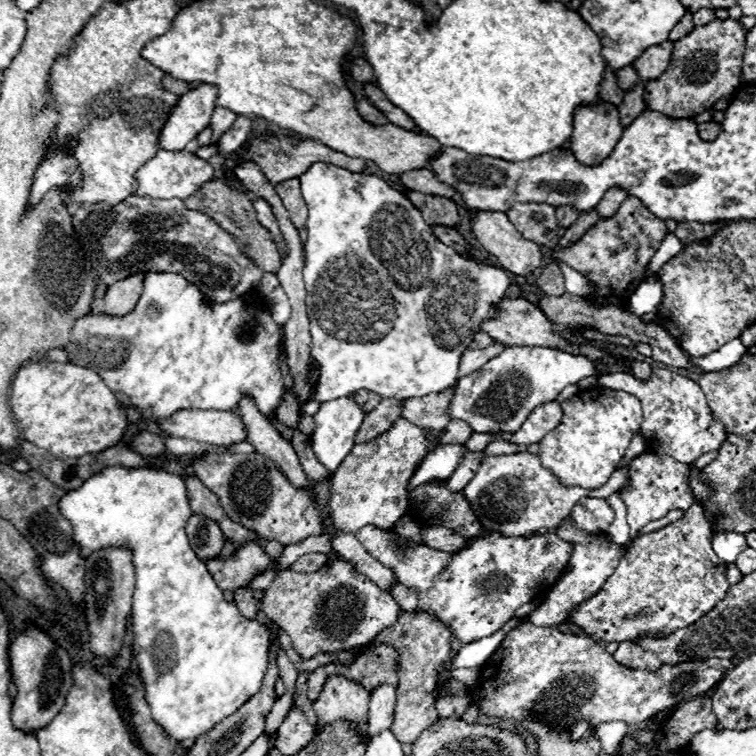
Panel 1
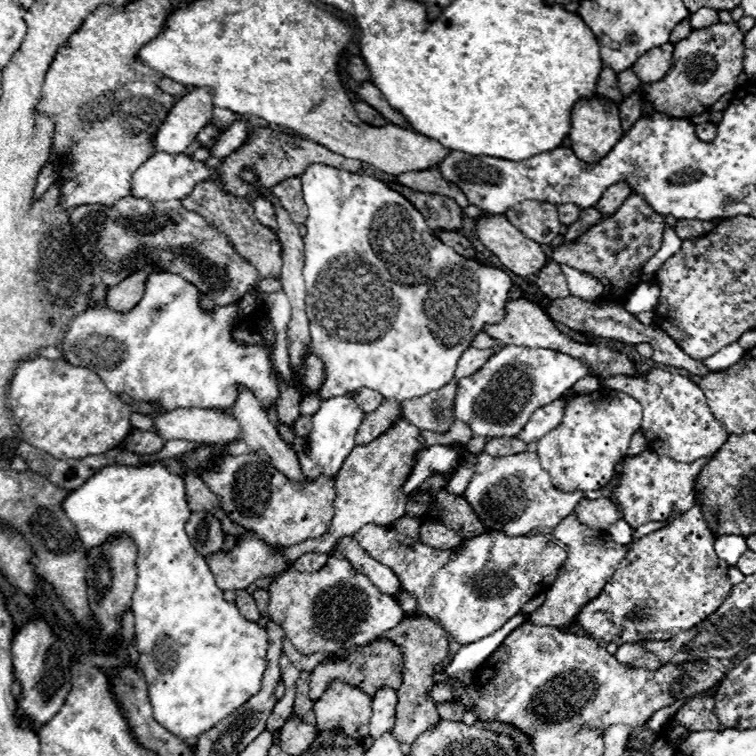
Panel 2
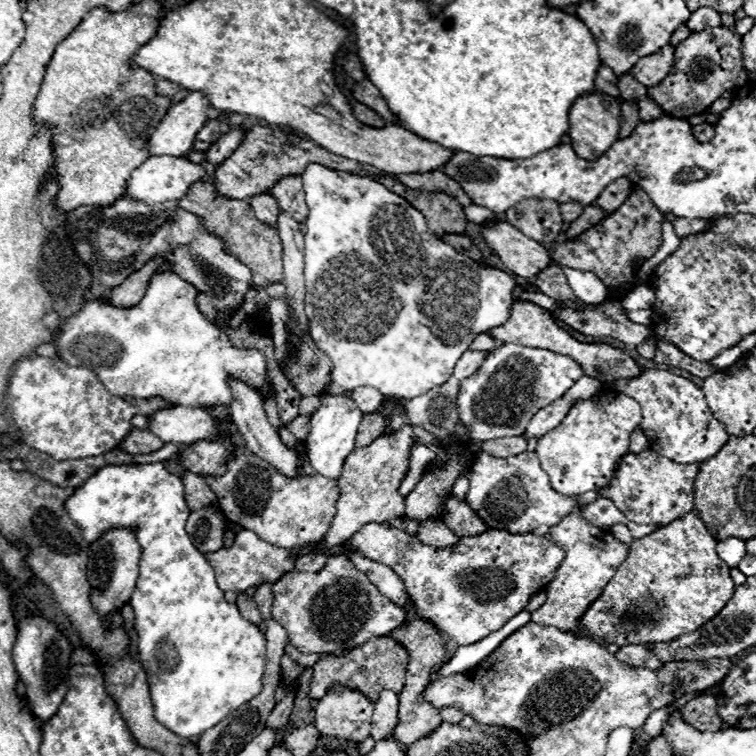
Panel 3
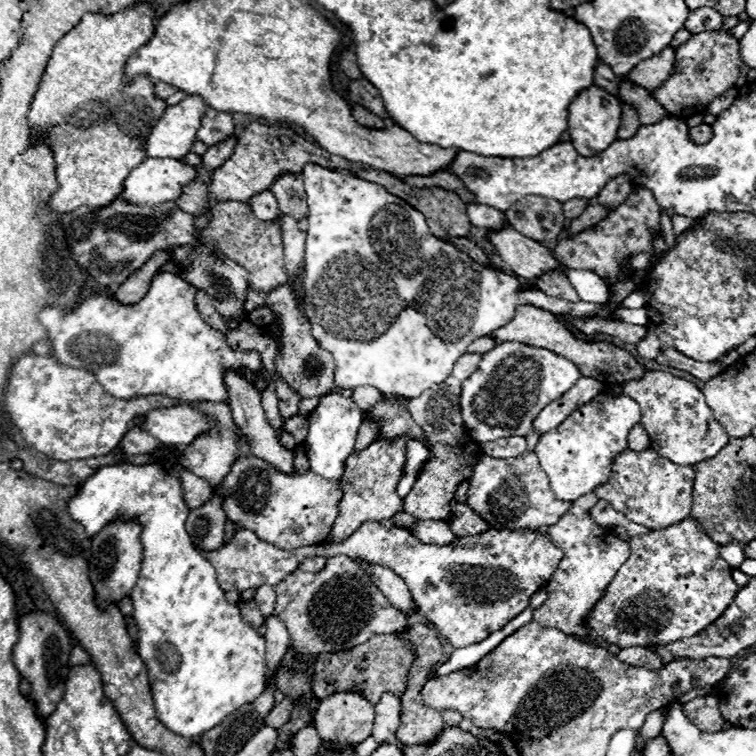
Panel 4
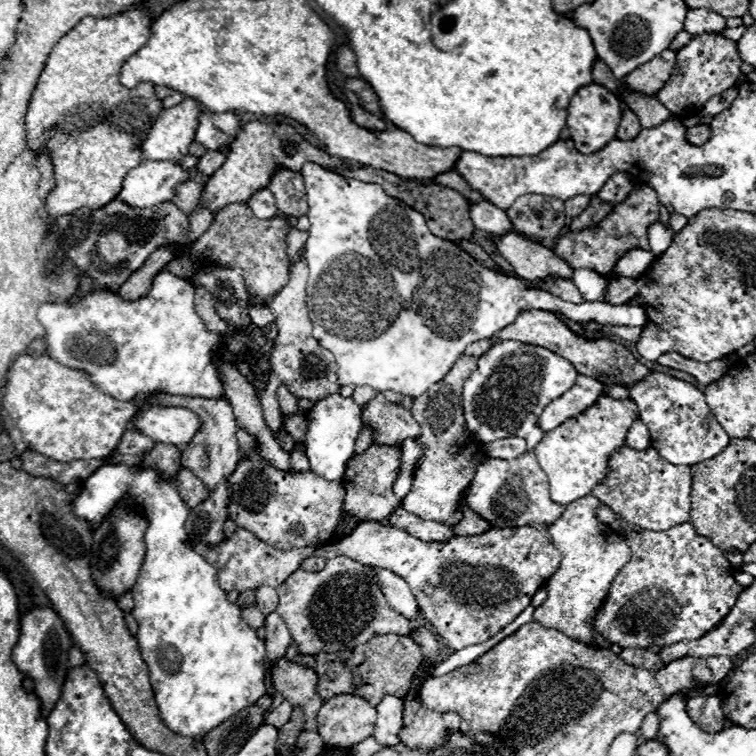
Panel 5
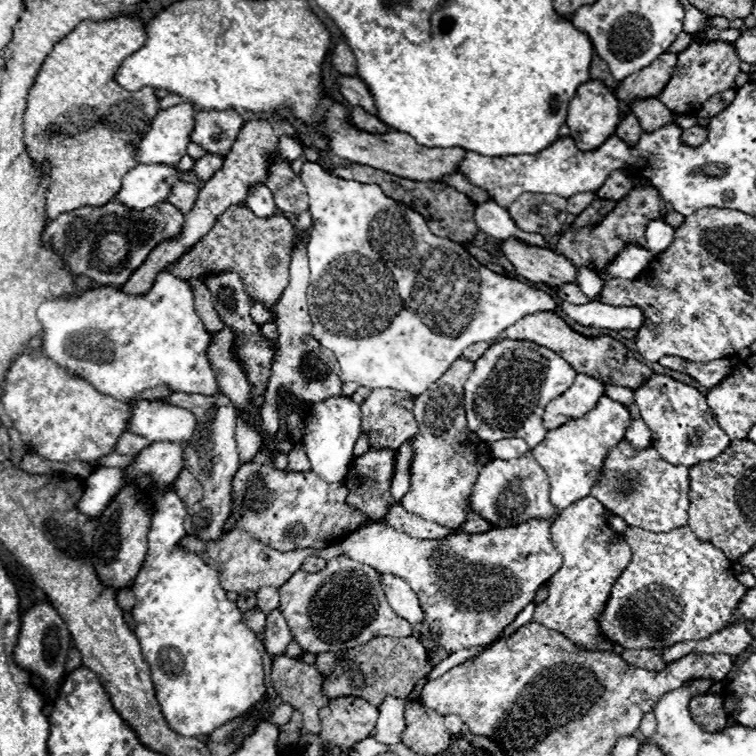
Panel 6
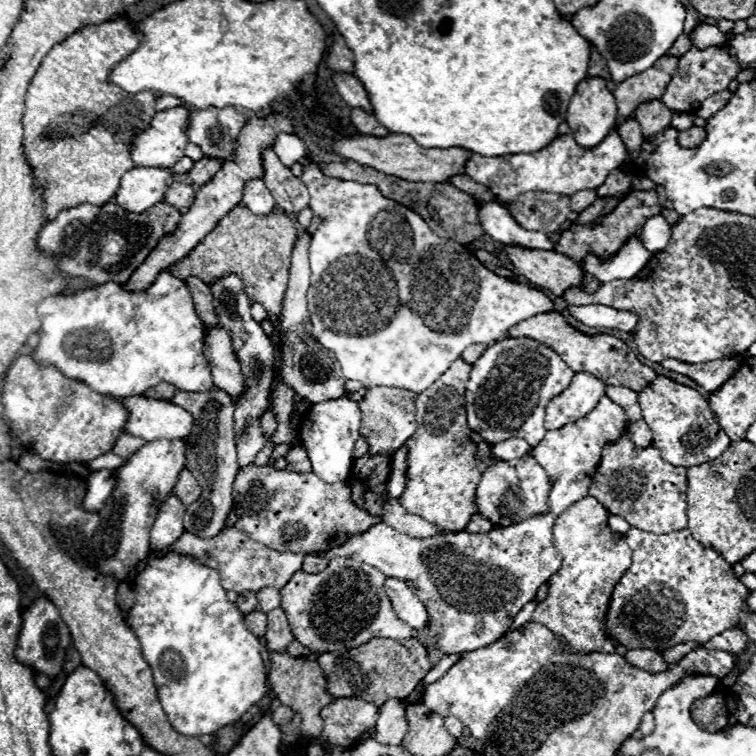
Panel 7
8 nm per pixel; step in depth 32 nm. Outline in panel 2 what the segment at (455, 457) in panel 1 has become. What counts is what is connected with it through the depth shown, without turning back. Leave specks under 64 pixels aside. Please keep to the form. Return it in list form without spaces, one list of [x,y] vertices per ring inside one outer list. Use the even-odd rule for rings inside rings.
[[[432,446],[430,450],[424,450],[420,454],[420,458],[416,460],[410,478],[404,484],[404,492],[410,494],[426,478],[430,478],[434,474],[448,474],[450,470],[454,470],[458,458],[464,452],[466,452],[464,446]]]

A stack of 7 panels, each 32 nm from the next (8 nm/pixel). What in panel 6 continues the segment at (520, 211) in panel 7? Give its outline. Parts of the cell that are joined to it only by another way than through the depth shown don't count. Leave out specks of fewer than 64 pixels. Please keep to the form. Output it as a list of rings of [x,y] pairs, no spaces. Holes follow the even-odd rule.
[[[522,194],[510,208],[510,218],[520,230],[554,238],[566,222],[566,198],[554,194]]]

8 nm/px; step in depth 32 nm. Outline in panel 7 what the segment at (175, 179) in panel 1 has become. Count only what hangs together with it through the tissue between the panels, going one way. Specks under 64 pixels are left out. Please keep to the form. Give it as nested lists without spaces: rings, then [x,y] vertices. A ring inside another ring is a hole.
[[[132,168],[122,180],[114,202],[130,212],[144,212],[162,202],[168,186],[174,182],[172,170]]]

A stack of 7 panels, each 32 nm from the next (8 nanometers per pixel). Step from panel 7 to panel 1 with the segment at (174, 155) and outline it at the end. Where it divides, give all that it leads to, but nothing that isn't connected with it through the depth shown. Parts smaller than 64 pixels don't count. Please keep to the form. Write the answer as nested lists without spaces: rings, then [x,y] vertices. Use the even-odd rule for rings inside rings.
[[[198,86],[184,94],[174,106],[166,128],[160,134],[162,150],[182,150],[190,140],[196,138],[198,132],[208,128],[212,112],[216,108],[214,98],[214,86]]]

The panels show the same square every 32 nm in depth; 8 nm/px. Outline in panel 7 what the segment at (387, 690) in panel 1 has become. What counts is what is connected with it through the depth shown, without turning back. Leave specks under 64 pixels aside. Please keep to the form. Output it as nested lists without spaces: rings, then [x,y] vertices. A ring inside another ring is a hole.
[[[388,698],[380,706],[380,716],[374,728],[374,738],[382,744],[400,744],[408,730],[404,718],[404,702],[398,698]]]

